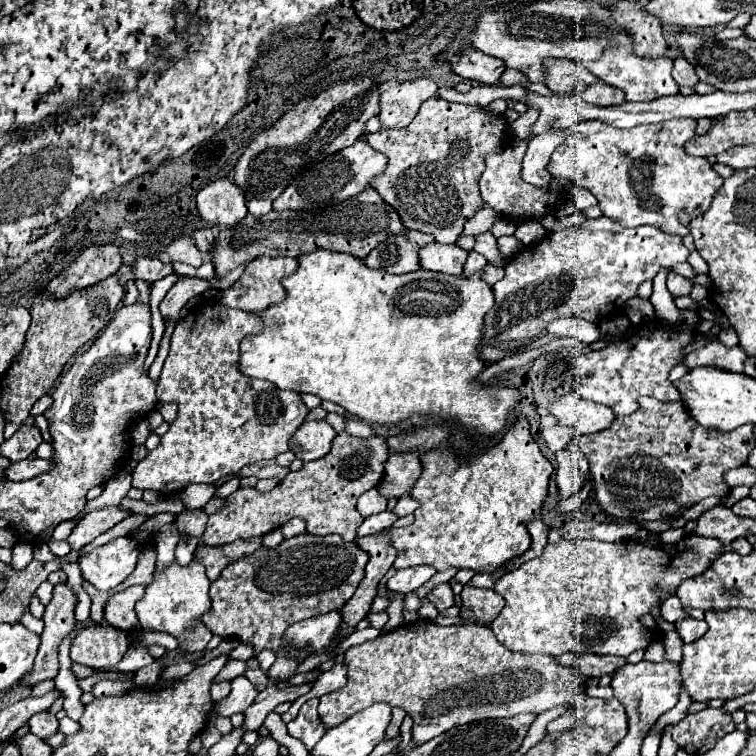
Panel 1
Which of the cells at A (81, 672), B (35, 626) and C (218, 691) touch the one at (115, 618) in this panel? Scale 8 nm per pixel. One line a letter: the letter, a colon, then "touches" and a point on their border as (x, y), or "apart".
A: apart
B: apart
C: apart

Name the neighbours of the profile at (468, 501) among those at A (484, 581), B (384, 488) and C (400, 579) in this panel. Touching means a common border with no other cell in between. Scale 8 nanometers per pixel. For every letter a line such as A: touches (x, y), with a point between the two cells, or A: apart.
A: touches (486, 573)
B: touches (419, 476)
C: touches (418, 565)

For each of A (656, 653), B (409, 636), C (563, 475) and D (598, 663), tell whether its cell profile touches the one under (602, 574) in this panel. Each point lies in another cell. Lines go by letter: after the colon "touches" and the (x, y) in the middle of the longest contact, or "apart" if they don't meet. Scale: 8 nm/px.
A: touches (653, 643)
B: touches (516, 650)
C: apart
D: touches (602, 655)

